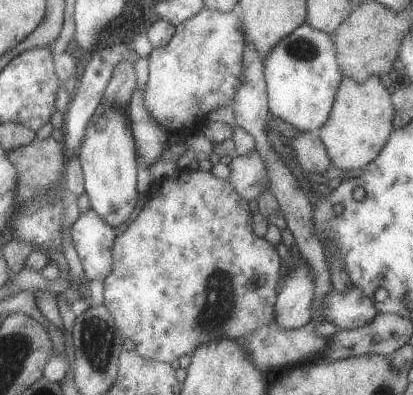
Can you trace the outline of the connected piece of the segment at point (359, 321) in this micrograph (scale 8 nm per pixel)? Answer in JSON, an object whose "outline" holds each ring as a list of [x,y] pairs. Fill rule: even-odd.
{"outline":[[[350,286],[344,294],[332,292],[324,296],[324,321],[341,329],[354,329],[370,324],[379,313],[374,302],[360,288]]]}

